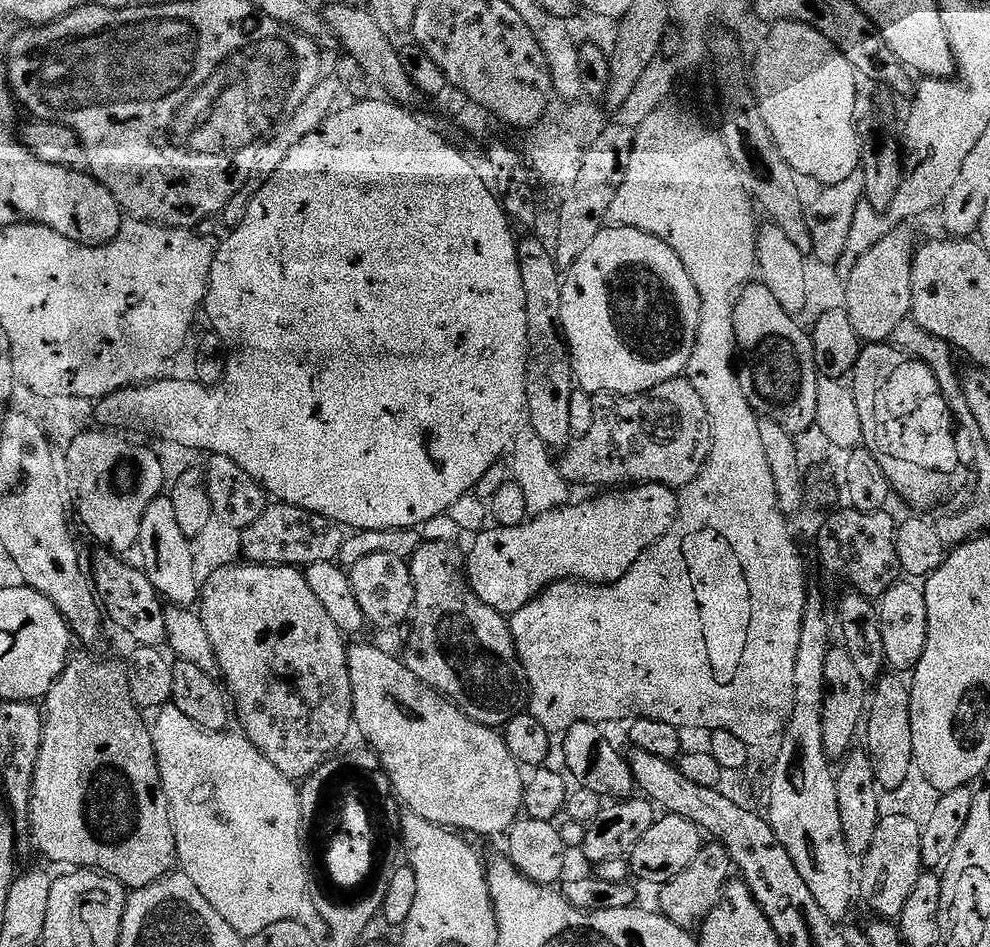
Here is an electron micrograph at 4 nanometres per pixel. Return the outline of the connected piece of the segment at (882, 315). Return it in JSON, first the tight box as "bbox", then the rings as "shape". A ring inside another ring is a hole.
{"bbox":[844,227,916,343],"shape":[[[907,227],[894,228],[876,246],[870,248],[860,258],[860,262],[854,267],[854,271],[847,282],[844,283],[844,309],[850,318],[855,333],[863,343],[885,343],[901,325],[902,321],[909,319],[913,302],[913,258],[915,256],[916,241],[913,234],[906,230]]]}

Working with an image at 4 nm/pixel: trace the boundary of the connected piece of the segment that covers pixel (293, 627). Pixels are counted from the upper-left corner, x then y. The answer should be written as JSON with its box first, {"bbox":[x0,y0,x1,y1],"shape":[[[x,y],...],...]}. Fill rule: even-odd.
{"bbox":[198,562,354,782],"shape":[[[235,562],[226,565],[220,570],[214,570],[210,578],[202,583],[198,597],[198,615],[202,626],[206,626],[206,634],[210,637],[210,646],[214,646],[214,654],[218,658],[220,676],[223,687],[230,697],[231,707],[234,709],[234,716],[240,719],[239,727],[248,741],[264,755],[267,760],[274,762],[274,767],[280,771],[288,780],[303,782],[312,776],[316,770],[330,758],[337,755],[336,751],[344,744],[344,739],[354,732],[352,715],[352,692],[350,672],[348,670],[349,645],[344,644],[345,633],[326,614],[322,602],[314,595],[314,590],[306,582],[303,571],[291,566],[273,566],[270,564],[250,564],[247,562]]]}

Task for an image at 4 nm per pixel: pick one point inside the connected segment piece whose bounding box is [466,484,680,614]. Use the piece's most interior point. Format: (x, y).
(595, 543)

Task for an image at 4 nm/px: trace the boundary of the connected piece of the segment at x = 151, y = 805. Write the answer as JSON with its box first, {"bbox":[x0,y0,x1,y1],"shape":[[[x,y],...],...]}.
{"bbox":[26,655,177,890],"shape":[[[73,655],[68,665],[62,670],[62,674],[54,682],[54,686],[42,701],[42,715],[44,717],[44,733],[38,750],[38,760],[34,766],[32,778],[32,797],[28,803],[28,815],[26,823],[32,827],[32,840],[36,848],[48,860],[56,864],[72,864],[76,870],[96,870],[106,876],[112,876],[125,889],[135,890],[145,888],[154,882],[158,882],[163,876],[169,875],[177,867],[176,839],[172,829],[172,819],[168,809],[168,799],[164,793],[164,787],[160,781],[160,767],[154,750],[152,733],[149,725],[144,724],[141,709],[137,708],[134,698],[128,689],[128,673],[125,665],[116,660],[99,660],[96,656]]]}

